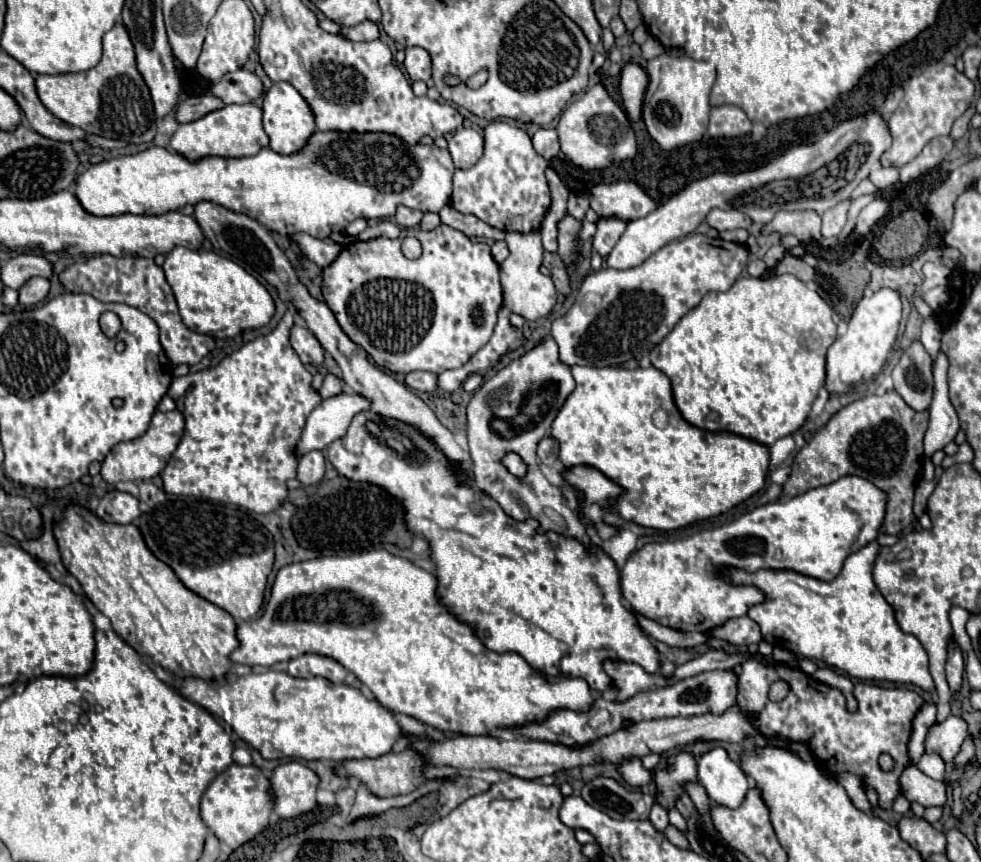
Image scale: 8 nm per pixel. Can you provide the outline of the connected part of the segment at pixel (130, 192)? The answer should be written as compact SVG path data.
M314 131L308 143L290 155L280 155L270 147L260 149L252 157L202 157L188 161L184 155L164 147L148 147L136 155L124 155L88 167L76 179L76 195L82 207L92 215L162 215L180 211L184 205L210 201L234 213L244 213L266 225L272 235L308 233L316 239L328 239L330 233L342 233L354 219L384 219L392 217L398 205L420 211L438 213L452 193L454 163L448 149L436 145L406 145L390 133L322 133Z

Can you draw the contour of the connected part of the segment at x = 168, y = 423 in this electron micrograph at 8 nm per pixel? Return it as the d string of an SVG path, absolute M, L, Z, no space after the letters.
M176 409L176 411L156 411L148 431L134 439L134 441L126 441L126 443L118 443L102 461L102 477L108 483L118 483L118 481L142 481L142 479L152 479L156 477L168 463L168 457L174 453L174 449L178 447L180 439L184 435L184 415Z

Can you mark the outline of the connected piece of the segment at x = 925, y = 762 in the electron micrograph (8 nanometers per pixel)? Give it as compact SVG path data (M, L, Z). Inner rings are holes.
M924 753L922 759L920 759L920 763L918 763L918 769L920 769L924 775L928 775L928 777L932 777L932 779L936 779L936 781L944 781L946 763L944 763L936 753L932 753L932 755Z

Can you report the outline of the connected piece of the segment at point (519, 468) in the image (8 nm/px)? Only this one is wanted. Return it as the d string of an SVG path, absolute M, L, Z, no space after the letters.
M506 453L504 457L502 457L502 465L514 475L514 477L518 477L518 479L522 479L522 477L526 477L526 471L528 471L528 465L522 461L522 457L518 457L516 453Z

